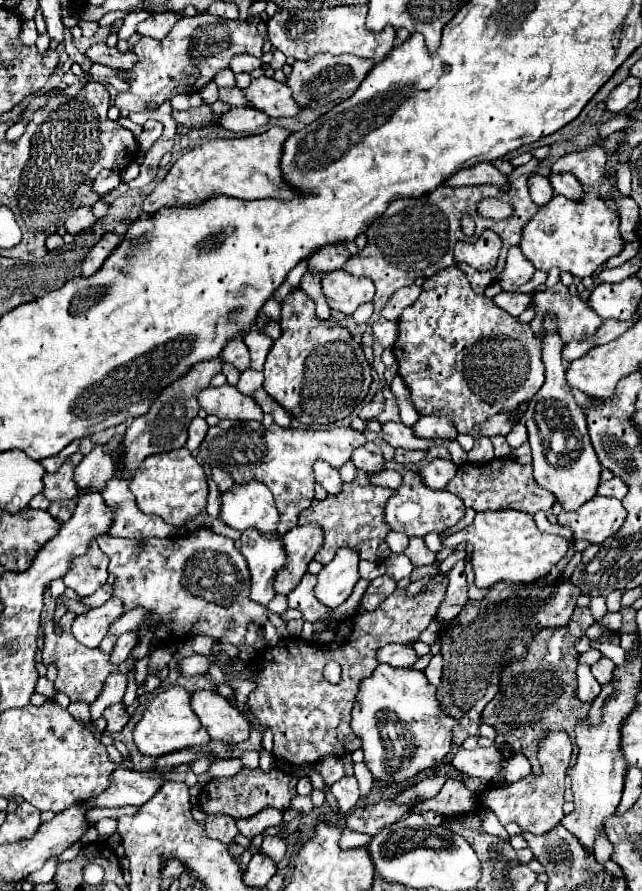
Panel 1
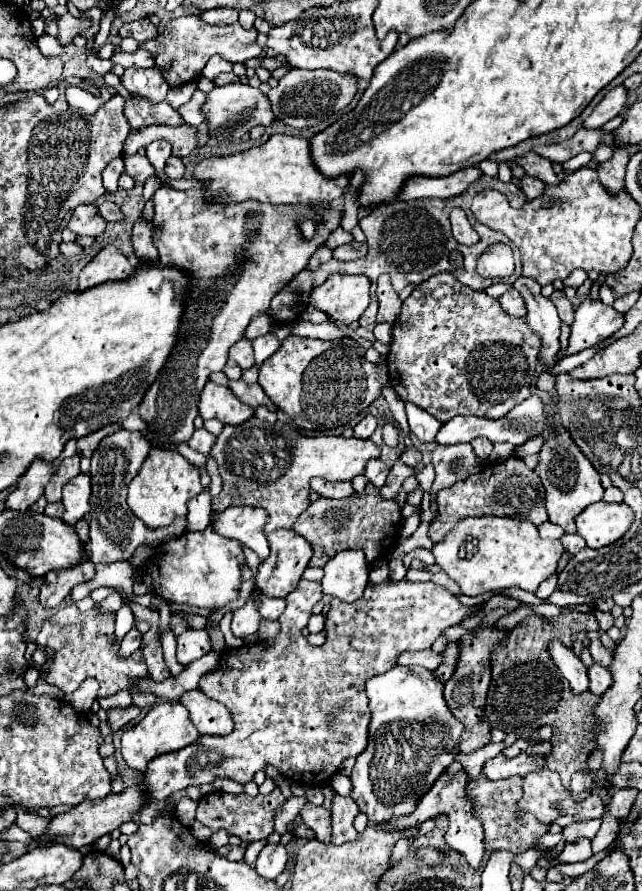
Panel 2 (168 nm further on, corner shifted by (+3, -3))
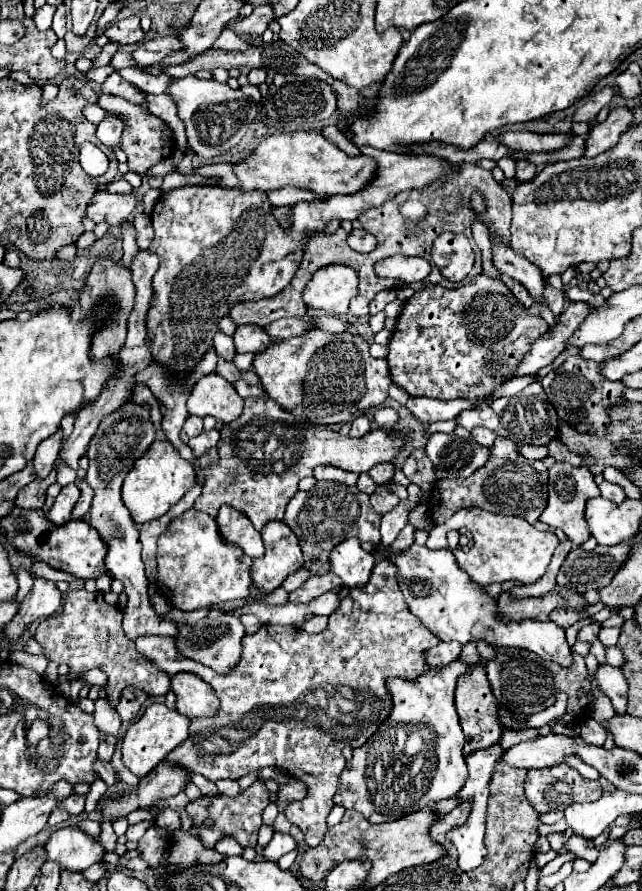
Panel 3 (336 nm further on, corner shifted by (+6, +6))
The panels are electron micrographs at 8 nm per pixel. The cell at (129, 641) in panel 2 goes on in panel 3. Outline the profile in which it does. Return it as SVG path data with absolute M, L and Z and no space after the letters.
M128 403L128 405L122 405L120 409L116 409L114 413L110 413L108 417L104 417L104 421L100 423L96 435L92 437L92 441L88 445L88 453L86 453L90 459L86 481L94 489L94 499L92 499L88 521L100 533L100 539L108 547L106 567L112 571L114 579L120 579L124 583L124 591L128 595L128 605L124 607L122 627L124 627L124 633L128 639L136 639L140 635L176 637L176 633L178 633L178 625L174 621L162 621L148 603L148 593L146 593L148 581L144 577L144 563L140 559L142 545L138 541L138 527L132 521L130 511L126 509L126 505L122 503L122 497L120 497L122 483L124 483L128 471L132 469L134 461L144 455L144 451L152 445L154 439L156 439L156 431L154 431L154 425L150 423L150 413L136 403Z

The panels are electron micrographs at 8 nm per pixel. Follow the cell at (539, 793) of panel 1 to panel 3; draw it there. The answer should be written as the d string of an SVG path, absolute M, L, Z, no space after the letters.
M554 765L554 767L548 767L548 769L532 769L532 771L528 771L524 791L526 791L528 803L538 813L564 811L568 805L584 803L584 801L598 801L600 795L602 795L602 787L600 787L598 781L588 781L576 769L570 769L566 765Z

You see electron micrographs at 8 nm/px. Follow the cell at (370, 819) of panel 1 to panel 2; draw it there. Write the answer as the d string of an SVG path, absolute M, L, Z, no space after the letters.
M455 762L435 784L433 788L417 802L417 808L411 816L401 816L401 818L391 818L385 824L379 824L383 830L405 830L411 826L419 826L421 822L425 822L427 818L435 818L439 814L445 814L449 818L448 830L444 836L446 843L453 849L461 862L469 864L471 868L479 870L483 856L485 856L485 840L483 840L483 824L479 822L479 818L475 818L475 802L471 802L471 798L467 798L467 782L469 776L465 772L465 768Z

